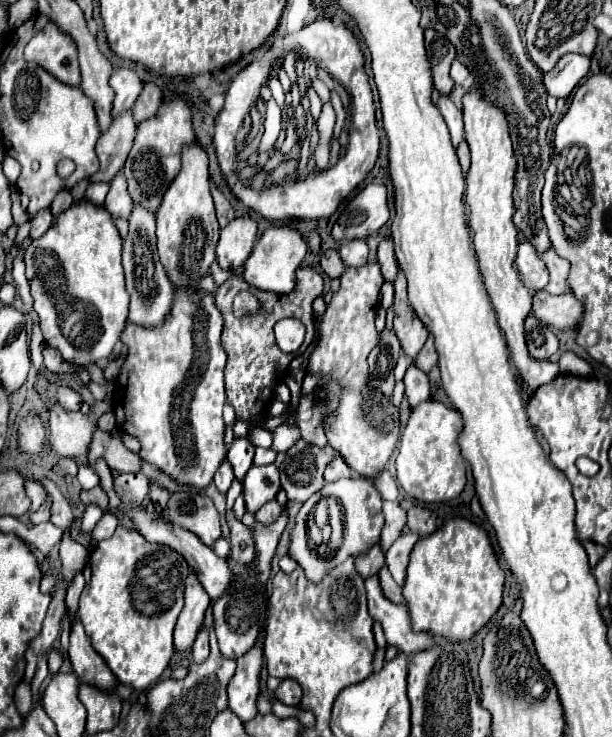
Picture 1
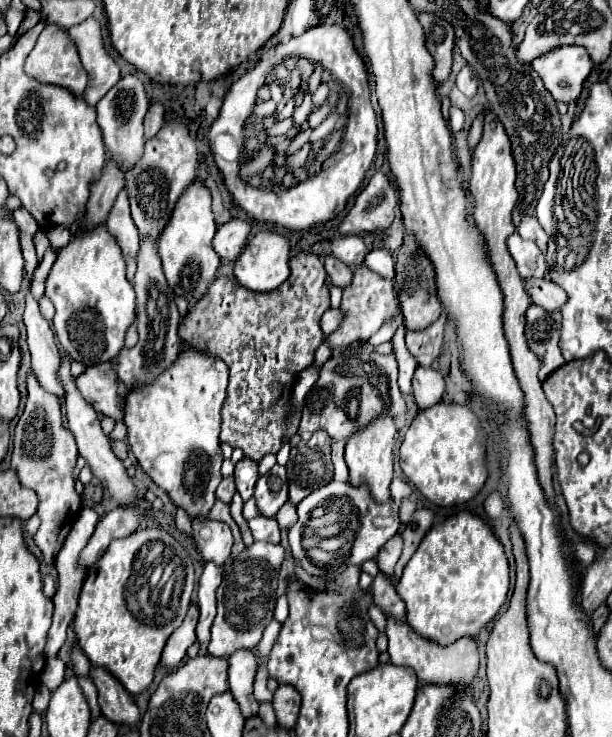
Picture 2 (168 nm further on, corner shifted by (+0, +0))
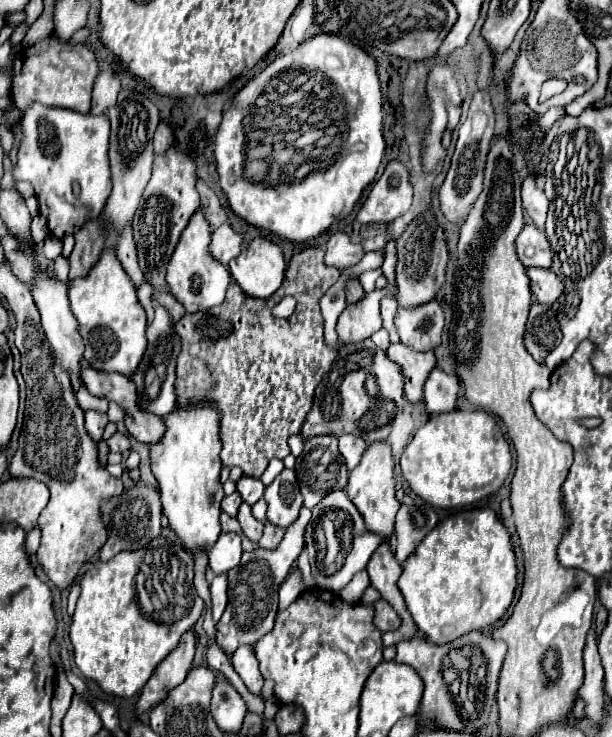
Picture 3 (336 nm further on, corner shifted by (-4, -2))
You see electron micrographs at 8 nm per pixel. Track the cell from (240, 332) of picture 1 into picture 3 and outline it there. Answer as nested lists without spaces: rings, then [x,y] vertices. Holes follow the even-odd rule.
[[[308,247],[290,259],[284,283],[272,297],[254,299],[244,295],[236,283],[230,283],[224,303],[208,311],[184,315],[174,325],[182,343],[176,359],[176,405],[180,409],[188,409],[198,403],[212,403],[218,409],[222,441],[220,461],[224,467],[240,467],[244,475],[260,479],[270,459],[284,459],[290,455],[286,441],[302,429],[314,403],[314,389],[328,373],[338,353],[324,341],[324,319],[318,305],[318,299],[338,281],[338,277],[340,271],[336,267],[324,265],[324,251],[320,247]],[[286,295],[298,299],[296,311],[288,319],[276,319],[272,315],[272,307]]]

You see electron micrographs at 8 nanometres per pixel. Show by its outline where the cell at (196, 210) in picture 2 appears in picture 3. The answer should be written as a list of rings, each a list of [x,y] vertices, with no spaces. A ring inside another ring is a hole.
[[[198,209],[188,227],[184,229],[176,251],[168,263],[168,271],[166,271],[166,281],[170,287],[170,293],[186,307],[188,313],[198,313],[198,311],[206,311],[210,307],[220,305],[226,299],[226,289],[230,283],[230,271],[216,263],[210,255],[208,255],[208,243],[210,243],[210,227],[208,221],[204,219],[202,211]]]

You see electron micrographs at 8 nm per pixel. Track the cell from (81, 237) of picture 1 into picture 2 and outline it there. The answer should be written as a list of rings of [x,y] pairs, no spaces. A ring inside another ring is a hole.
[[[104,225],[76,233],[66,247],[56,249],[56,261],[46,277],[44,295],[54,303],[54,335],[58,347],[84,365],[106,363],[124,347],[126,329],[134,323],[134,289],[126,279],[122,249]]]

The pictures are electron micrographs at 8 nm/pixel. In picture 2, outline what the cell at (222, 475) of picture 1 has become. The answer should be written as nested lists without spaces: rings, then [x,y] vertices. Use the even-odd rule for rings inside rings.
[[[224,477],[216,489],[216,497],[224,503],[230,503],[232,501],[232,495],[236,493],[236,487],[234,487],[234,477]]]

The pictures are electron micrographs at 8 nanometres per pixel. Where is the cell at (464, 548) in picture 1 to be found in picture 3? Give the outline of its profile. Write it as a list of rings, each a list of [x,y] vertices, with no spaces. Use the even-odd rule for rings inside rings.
[[[490,507],[464,509],[440,521],[416,547],[416,551],[404,561],[402,575],[398,579],[398,589],[418,629],[434,643],[450,643],[470,631],[480,631],[496,623],[514,599],[516,577],[518,569],[514,549],[510,543],[510,533],[506,531],[498,515]]]

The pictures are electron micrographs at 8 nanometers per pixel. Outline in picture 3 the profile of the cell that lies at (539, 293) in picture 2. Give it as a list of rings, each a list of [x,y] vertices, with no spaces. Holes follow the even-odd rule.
[[[530,267],[526,275],[530,277],[530,291],[534,293],[534,299],[542,305],[552,305],[564,291],[562,281],[556,277],[552,269]]]

